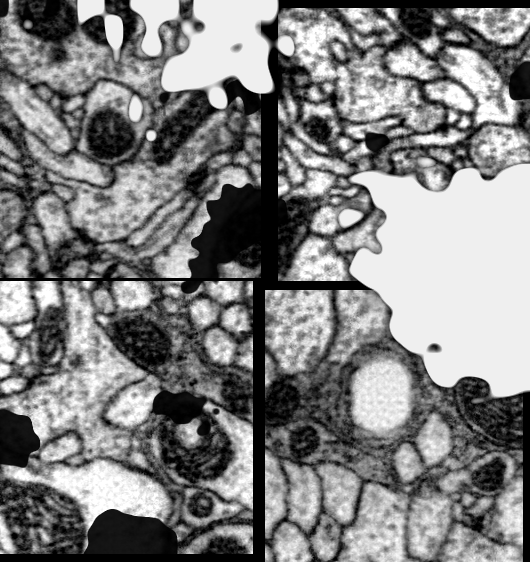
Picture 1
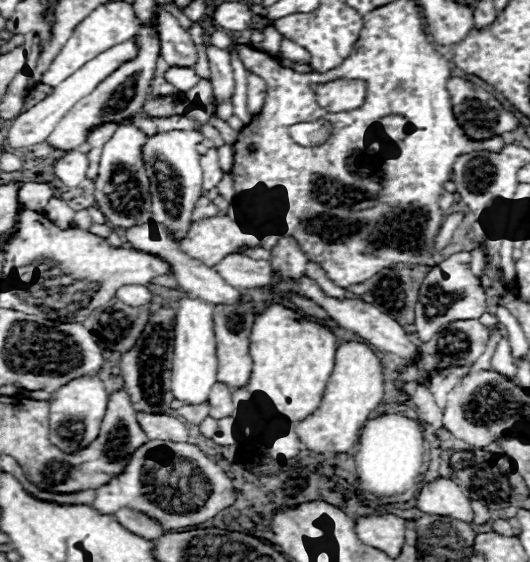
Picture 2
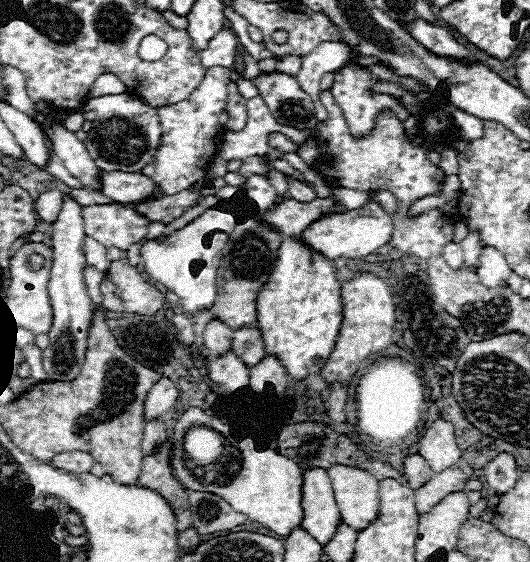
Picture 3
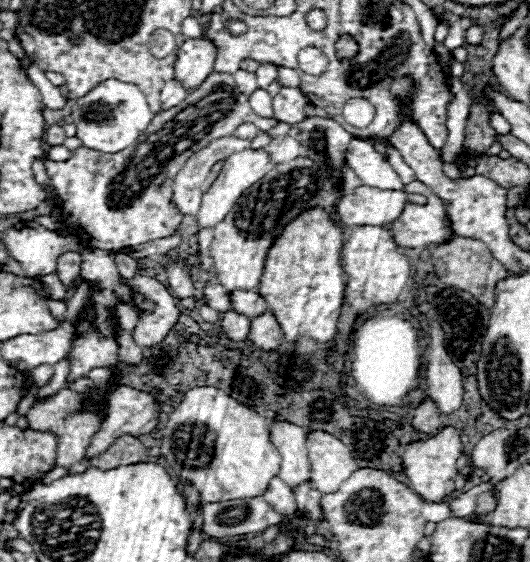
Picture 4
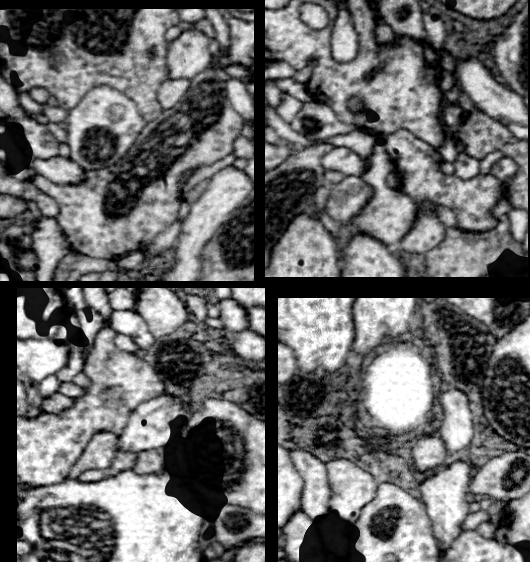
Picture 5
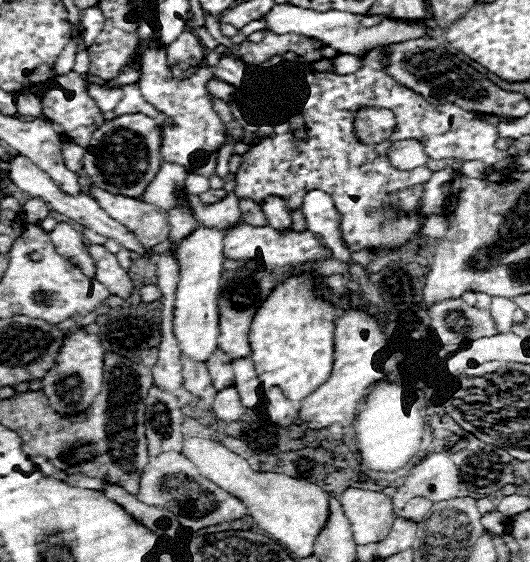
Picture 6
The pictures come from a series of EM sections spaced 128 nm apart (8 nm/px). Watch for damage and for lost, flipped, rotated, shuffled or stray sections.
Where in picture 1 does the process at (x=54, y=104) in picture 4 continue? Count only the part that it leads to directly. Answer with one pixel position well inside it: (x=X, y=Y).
(x=69, y=105)

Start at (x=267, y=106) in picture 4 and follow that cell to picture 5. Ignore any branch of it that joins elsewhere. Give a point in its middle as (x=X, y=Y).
(x=285, y=132)

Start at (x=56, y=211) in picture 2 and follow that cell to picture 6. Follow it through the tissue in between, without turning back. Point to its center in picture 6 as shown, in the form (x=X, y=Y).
(x=68, y=243)

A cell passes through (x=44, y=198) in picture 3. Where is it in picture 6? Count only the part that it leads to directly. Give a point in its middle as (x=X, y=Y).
(x=35, y=211)

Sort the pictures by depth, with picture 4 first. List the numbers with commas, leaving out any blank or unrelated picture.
4, 5, 1, 3, 6, 2

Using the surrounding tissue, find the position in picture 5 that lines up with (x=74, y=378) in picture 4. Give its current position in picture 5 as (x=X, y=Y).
(x=90, y=384)

